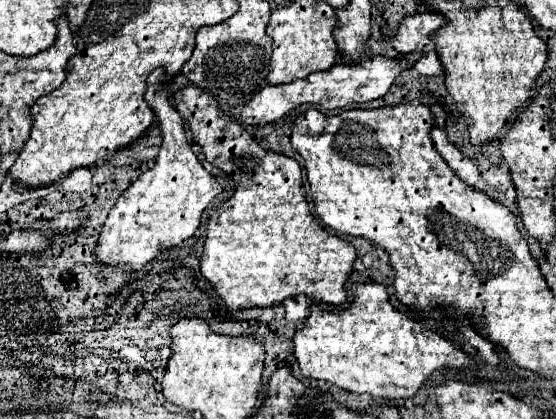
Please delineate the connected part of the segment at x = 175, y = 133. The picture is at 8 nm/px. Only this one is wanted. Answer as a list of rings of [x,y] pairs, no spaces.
[[[156,68],[148,76],[146,100],[160,120],[162,146],[152,168],[138,176],[126,192],[120,194],[114,208],[110,210],[98,244],[96,244],[96,262],[104,266],[118,266],[124,270],[140,270],[156,256],[172,250],[184,240],[192,238],[198,230],[200,216],[214,196],[222,192],[218,180],[204,170],[196,154],[190,150],[192,144],[186,138],[184,120],[170,104],[170,82],[164,68]]]

